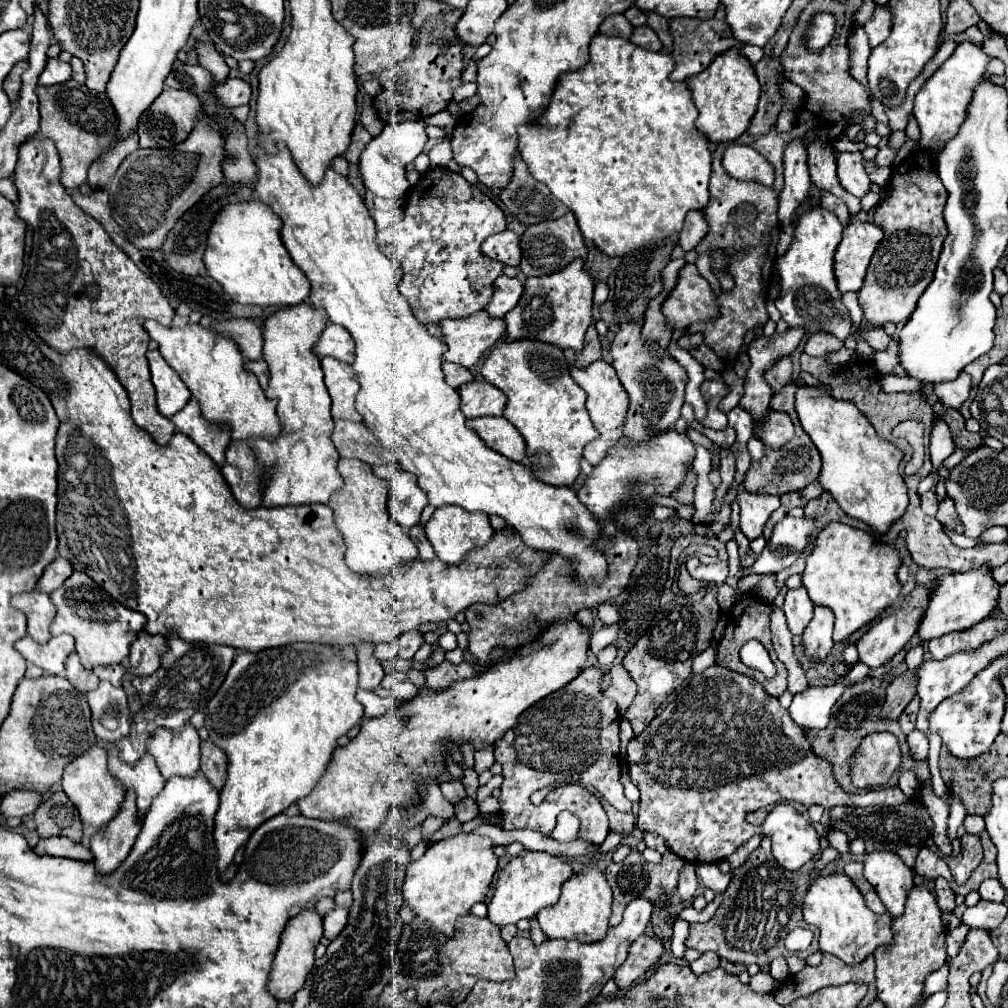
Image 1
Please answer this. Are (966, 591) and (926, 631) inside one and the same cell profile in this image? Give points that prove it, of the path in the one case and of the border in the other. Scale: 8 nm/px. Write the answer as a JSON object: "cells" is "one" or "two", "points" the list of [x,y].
{"cells":"one","points":[[964,595]]}

